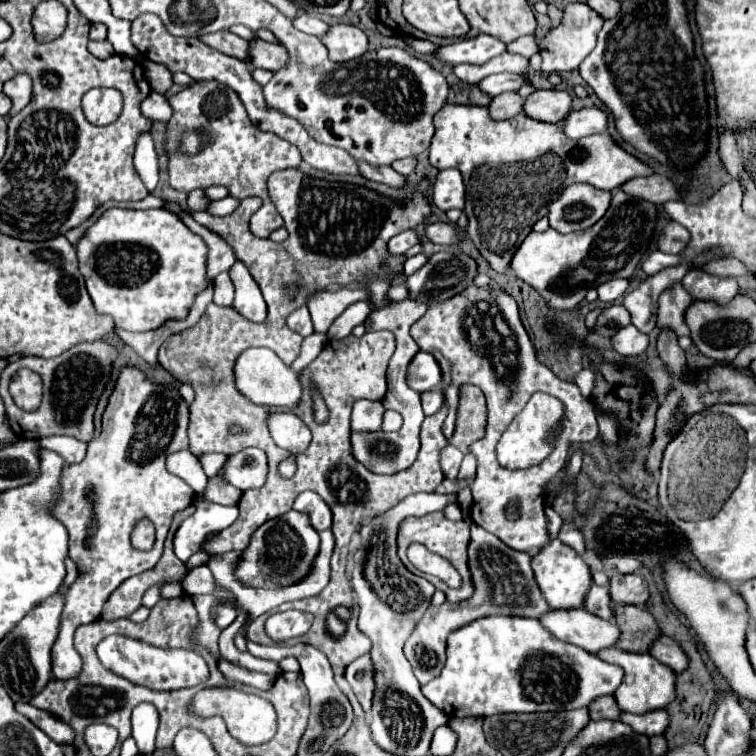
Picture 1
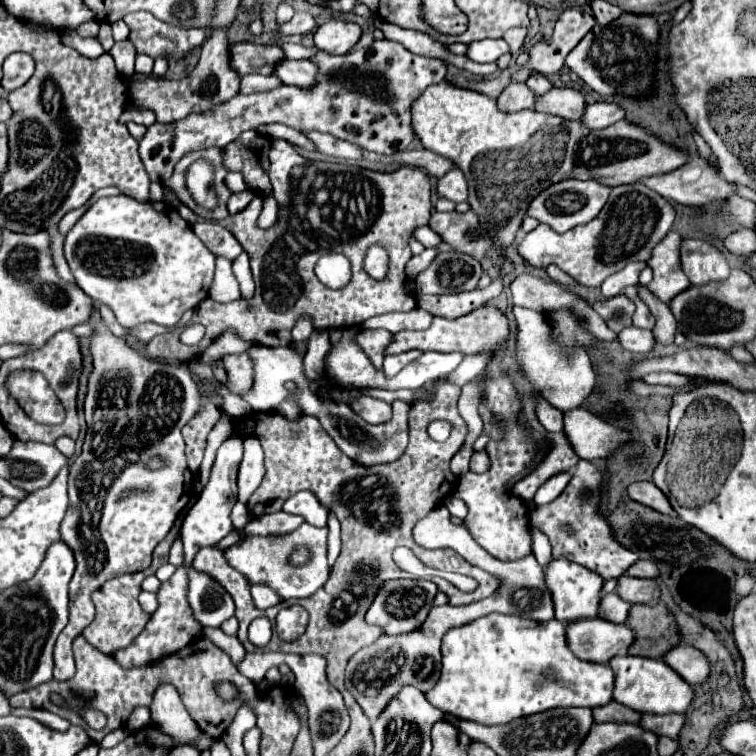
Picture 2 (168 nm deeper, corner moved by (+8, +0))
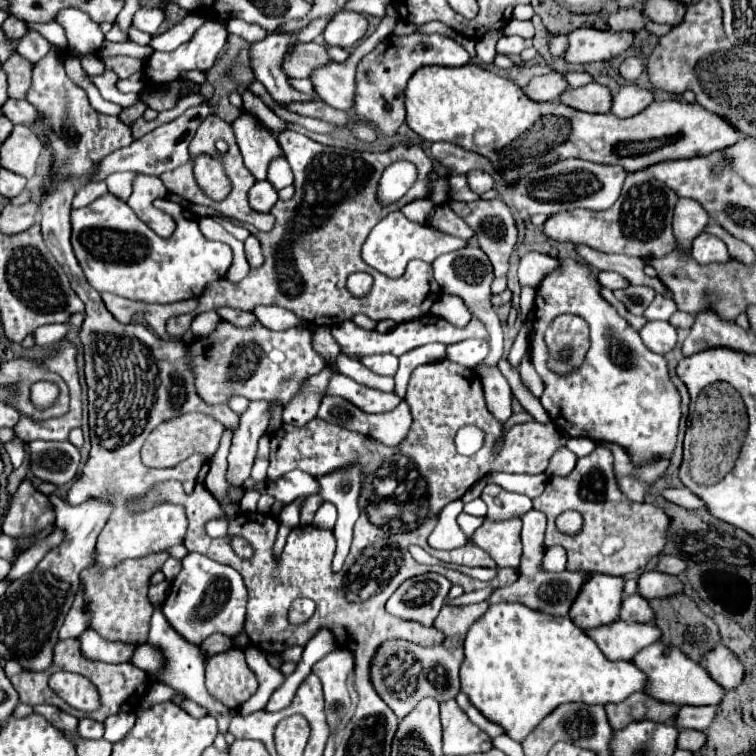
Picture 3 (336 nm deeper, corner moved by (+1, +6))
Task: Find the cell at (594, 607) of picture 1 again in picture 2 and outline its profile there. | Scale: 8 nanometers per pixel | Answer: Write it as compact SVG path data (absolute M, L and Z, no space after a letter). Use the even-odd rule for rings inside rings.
M606 594L600 602L598 616L606 618L608 622L614 622L614 624L624 624L628 620L628 612L630 612L628 602L618 598L618 594Z

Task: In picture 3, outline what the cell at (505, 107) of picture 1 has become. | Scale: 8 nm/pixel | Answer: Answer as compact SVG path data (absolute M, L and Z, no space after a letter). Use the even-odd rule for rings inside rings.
M551 72L545 76L531 78L531 82L523 88L523 92L527 98L535 102L553 102L553 100L559 100L565 88L567 88L567 82L561 78L561 74Z

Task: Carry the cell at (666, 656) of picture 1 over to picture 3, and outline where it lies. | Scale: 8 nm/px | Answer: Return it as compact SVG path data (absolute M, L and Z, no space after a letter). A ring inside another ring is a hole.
M717 644L717 648L703 654L701 666L725 690L735 688L743 676L743 668L741 668L737 656L733 656L733 652L729 652L729 648L725 648L723 644Z

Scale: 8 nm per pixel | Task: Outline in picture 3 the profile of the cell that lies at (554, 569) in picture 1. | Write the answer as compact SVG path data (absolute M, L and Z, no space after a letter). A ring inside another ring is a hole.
M589 574L579 590L581 594L577 594L575 602L571 604L569 618L583 630L617 620L623 582L625 580L617 576Z

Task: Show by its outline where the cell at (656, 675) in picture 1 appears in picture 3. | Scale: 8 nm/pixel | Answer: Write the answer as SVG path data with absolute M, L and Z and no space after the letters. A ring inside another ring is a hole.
M655 642L655 644L643 648L641 652L637 652L633 658L633 664L647 676L645 694L657 702L677 704L677 706L683 706L683 704L713 706L713 704L719 704L719 700L723 696L723 688L717 686L717 682L711 680L711 676L697 662L685 658L685 654L677 648Z

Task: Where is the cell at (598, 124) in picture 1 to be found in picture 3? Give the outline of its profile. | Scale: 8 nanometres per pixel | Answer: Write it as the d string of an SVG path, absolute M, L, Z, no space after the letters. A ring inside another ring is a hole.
M627 84L619 92L613 94L611 112L619 118L629 118L629 116L635 116L637 112L641 112L643 108L647 108L651 102L653 102L651 90Z

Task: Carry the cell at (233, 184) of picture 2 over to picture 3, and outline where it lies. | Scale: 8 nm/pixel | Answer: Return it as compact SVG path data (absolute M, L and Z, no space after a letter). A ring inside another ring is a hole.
M241 114L233 122L237 144L243 154L245 168L255 176L255 180L265 180L267 164L275 156L283 156L277 138L261 128L251 114Z

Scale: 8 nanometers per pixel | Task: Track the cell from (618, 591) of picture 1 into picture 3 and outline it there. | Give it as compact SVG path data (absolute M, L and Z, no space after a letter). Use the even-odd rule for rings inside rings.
M651 570L651 572L643 572L637 580L639 584L639 594L647 600L651 598L665 598L665 596L673 596L673 594L679 594L683 590L683 584L677 576L669 576L669 574L663 574L663 572L657 572L657 570Z

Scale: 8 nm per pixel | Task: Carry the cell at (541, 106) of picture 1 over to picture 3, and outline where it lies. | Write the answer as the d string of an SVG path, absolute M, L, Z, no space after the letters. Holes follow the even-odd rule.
M589 82L579 88L569 88L561 94L561 102L581 112L609 112L611 92L597 82Z

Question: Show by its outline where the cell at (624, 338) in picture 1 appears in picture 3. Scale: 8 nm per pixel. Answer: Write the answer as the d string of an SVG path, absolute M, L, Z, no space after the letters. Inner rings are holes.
M647 322L639 336L645 346L649 346L655 354L667 354L673 350L677 342L677 330L669 322Z

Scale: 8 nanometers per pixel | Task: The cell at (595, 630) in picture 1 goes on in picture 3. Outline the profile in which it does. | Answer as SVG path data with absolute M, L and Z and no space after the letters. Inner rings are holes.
M615 620L611 624L603 624L597 628L587 628L585 634L595 640L605 658L609 660L631 660L635 652L659 640L661 630L653 624L641 622L625 622Z

